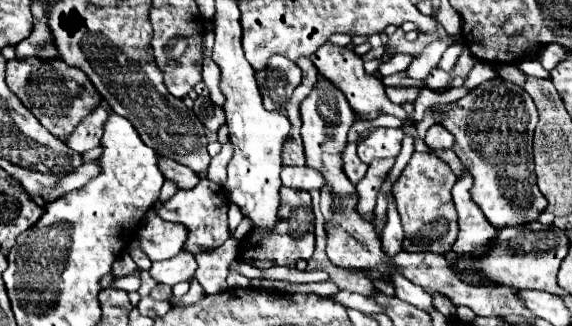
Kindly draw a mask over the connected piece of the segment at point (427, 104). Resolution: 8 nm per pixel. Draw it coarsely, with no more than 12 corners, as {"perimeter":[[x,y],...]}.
{"perimeter":[[465,85],[443,93],[421,90],[412,120],[420,123],[433,105],[455,102],[469,89]]}

